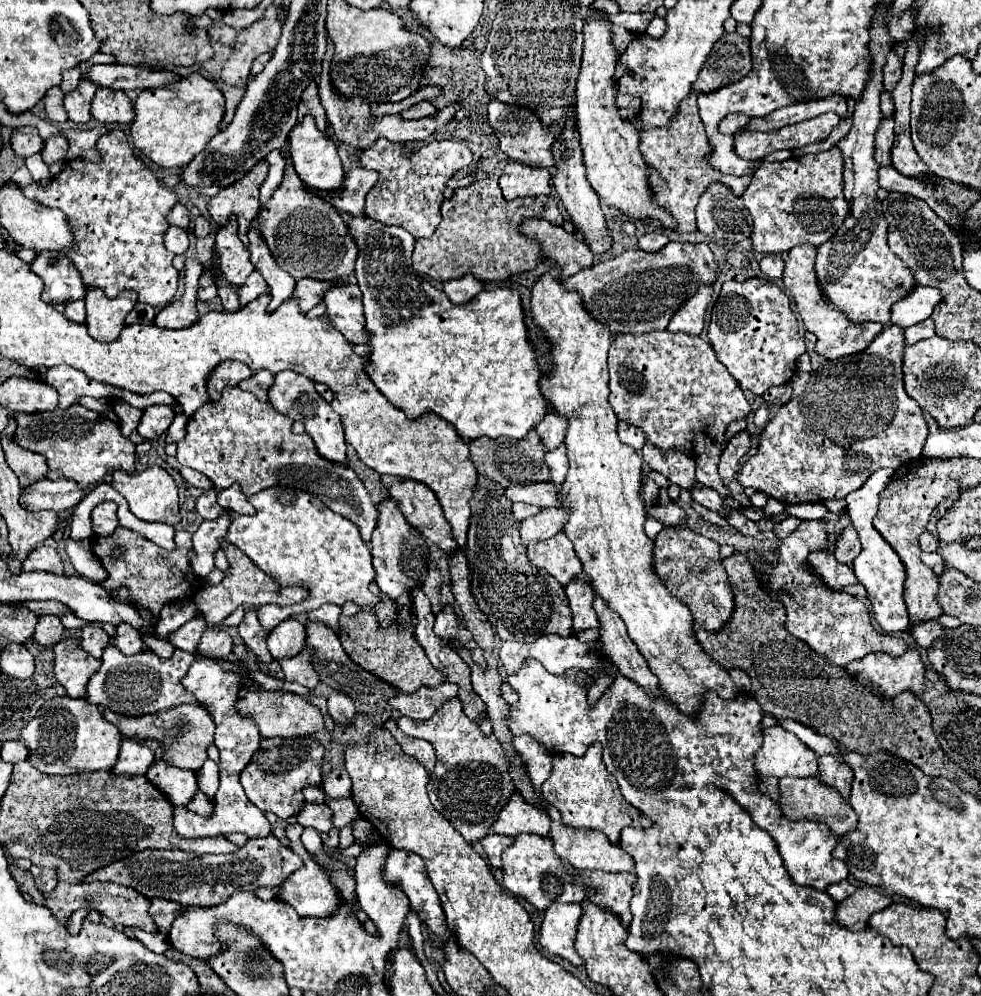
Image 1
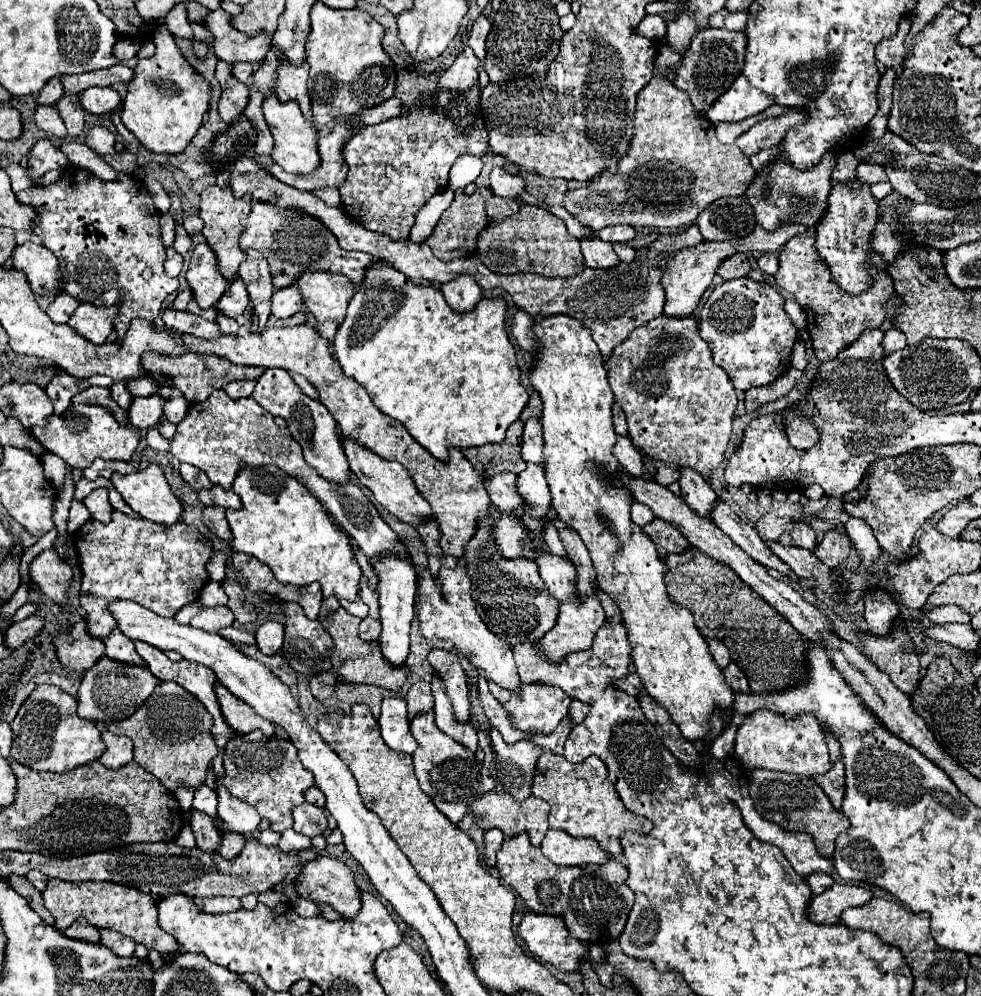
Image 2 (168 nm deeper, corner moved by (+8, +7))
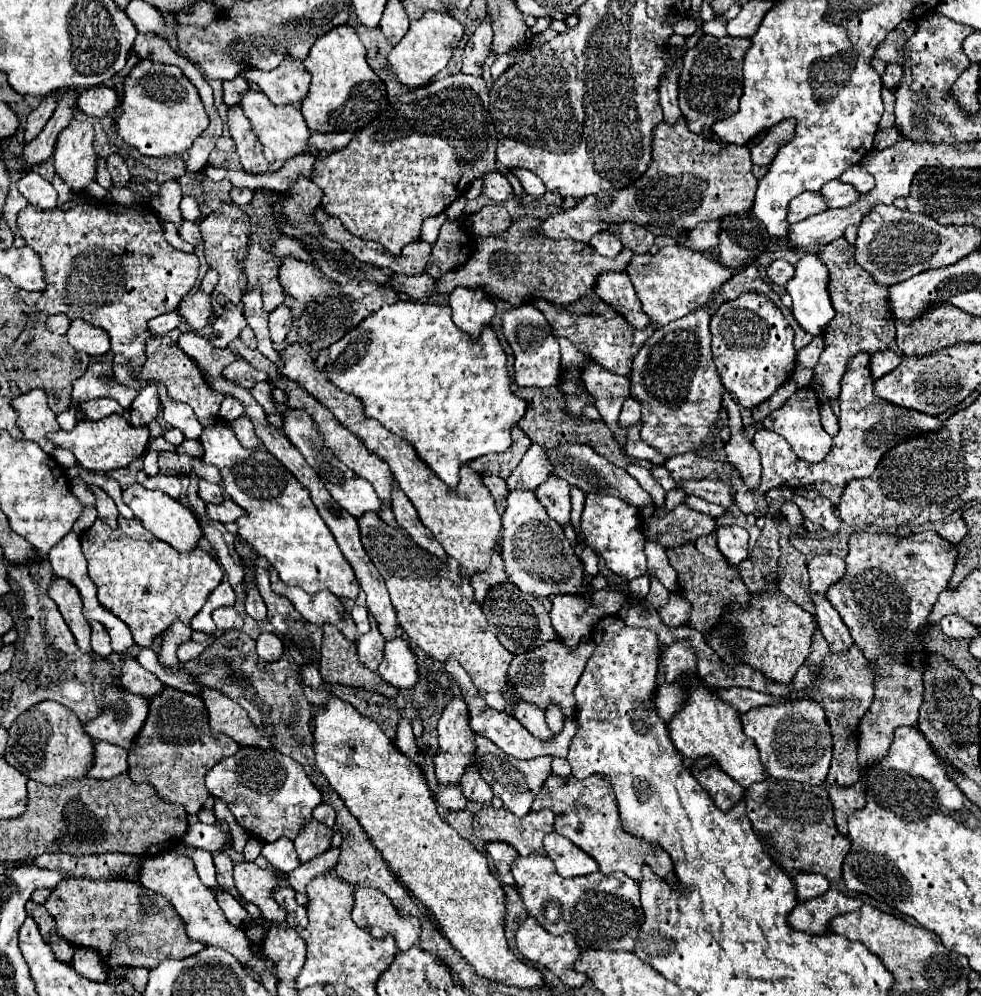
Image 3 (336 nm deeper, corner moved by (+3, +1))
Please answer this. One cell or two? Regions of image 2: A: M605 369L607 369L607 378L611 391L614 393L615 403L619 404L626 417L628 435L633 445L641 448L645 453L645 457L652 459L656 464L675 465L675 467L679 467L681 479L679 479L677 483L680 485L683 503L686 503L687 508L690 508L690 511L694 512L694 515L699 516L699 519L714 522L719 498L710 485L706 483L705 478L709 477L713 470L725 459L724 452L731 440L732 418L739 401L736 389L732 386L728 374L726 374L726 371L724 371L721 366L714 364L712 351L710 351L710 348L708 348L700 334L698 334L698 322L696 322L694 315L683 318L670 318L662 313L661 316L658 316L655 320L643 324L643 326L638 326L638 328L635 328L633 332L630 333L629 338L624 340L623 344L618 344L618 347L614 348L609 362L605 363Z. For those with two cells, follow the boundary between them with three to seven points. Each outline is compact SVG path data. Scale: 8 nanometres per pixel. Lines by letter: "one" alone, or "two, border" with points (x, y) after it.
A: two, border (680, 468), (683, 466), (694, 468), (705, 477)

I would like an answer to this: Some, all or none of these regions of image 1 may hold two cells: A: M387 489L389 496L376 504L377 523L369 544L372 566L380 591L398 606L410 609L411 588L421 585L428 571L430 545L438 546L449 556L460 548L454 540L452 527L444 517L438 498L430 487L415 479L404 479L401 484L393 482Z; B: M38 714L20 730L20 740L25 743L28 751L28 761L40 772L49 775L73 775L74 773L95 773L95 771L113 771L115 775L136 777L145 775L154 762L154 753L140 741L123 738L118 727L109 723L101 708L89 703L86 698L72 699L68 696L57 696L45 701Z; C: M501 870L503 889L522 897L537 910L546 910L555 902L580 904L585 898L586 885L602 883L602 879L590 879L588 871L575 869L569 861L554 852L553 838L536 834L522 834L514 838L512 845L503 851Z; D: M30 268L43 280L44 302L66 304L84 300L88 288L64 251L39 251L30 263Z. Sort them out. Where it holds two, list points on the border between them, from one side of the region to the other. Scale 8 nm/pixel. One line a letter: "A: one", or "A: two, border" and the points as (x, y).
A: two, border (389, 496), (396, 501), (397, 507), (403, 516), (430, 544)
B: two, border (123, 738), (116, 761), (111, 768), (112, 770)
C: one
D: one

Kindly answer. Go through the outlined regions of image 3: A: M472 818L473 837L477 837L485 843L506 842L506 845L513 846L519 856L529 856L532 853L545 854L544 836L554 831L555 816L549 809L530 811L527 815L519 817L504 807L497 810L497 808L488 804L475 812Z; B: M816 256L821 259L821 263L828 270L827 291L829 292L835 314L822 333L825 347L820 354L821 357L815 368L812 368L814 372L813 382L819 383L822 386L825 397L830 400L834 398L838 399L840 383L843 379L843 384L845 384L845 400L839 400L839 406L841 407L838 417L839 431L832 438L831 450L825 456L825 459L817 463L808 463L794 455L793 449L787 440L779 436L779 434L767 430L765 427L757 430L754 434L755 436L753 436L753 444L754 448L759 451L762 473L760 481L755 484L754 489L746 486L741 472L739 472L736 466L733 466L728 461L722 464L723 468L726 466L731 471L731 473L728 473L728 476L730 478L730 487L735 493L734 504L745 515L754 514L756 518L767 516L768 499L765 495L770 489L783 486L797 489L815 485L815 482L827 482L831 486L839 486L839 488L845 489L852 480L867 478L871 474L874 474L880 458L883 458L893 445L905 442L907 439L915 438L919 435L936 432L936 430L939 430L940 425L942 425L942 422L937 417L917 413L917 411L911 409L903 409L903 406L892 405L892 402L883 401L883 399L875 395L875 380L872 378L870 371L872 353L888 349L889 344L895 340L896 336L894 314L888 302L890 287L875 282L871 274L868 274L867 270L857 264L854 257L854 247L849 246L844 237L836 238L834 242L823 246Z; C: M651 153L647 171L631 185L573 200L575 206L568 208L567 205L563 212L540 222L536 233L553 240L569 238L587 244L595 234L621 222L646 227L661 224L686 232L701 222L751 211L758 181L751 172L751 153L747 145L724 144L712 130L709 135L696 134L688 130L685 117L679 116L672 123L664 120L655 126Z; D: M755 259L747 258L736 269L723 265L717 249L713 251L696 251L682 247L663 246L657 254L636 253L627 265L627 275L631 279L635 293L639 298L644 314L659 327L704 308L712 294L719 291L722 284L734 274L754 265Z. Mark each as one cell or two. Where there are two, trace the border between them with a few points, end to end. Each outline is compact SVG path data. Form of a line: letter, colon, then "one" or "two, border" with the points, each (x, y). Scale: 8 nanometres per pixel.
A: one
B: two, border (871, 353), (858, 352), (846, 364), (842, 378)
C: one
D: one

